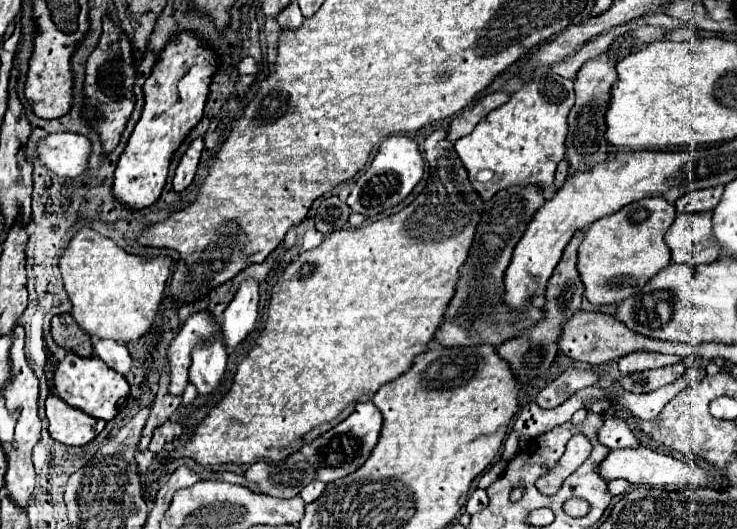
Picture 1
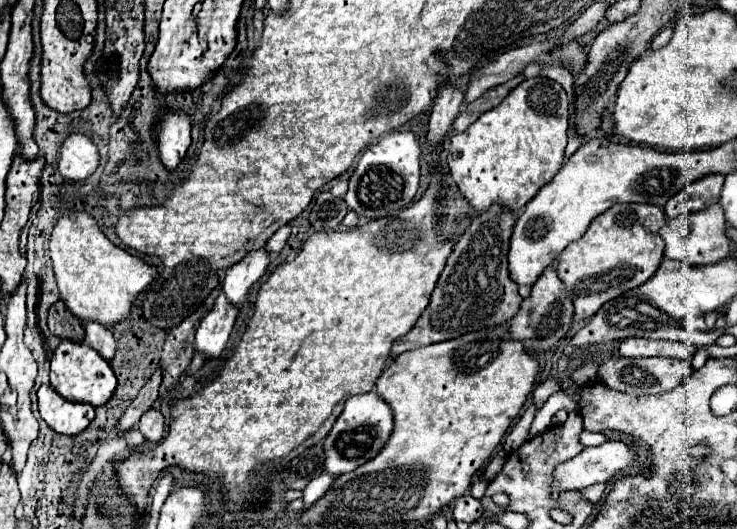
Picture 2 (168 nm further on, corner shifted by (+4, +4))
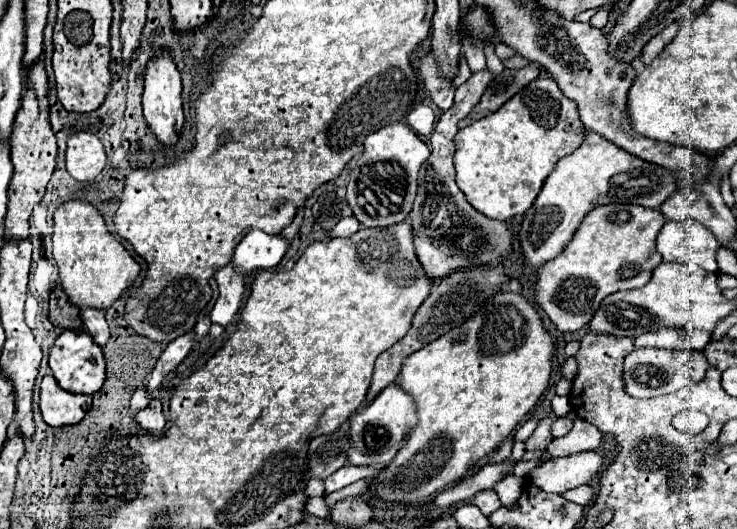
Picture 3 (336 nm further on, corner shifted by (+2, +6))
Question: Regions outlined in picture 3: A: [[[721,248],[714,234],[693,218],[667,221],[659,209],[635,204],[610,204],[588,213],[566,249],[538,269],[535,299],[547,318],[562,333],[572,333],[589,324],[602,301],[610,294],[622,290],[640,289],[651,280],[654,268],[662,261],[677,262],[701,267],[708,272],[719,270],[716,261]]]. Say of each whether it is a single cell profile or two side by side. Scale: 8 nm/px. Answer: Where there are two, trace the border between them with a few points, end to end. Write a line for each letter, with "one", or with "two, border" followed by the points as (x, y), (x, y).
A: two, border (667, 221), (661, 226), (656, 235), (656, 249), (663, 260)

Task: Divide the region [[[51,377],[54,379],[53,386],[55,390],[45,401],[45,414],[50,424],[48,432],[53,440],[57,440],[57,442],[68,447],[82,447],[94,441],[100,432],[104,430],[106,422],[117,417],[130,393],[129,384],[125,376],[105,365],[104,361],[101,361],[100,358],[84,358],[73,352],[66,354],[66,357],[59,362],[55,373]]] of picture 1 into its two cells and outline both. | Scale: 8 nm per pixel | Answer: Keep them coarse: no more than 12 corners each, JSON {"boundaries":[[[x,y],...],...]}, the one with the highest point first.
{"boundaries":[[[66,354],[51,377],[66,404],[106,422],[130,393],[100,358]],[[54,393],[45,404],[51,438],[89,445],[105,420],[66,404]]]}

